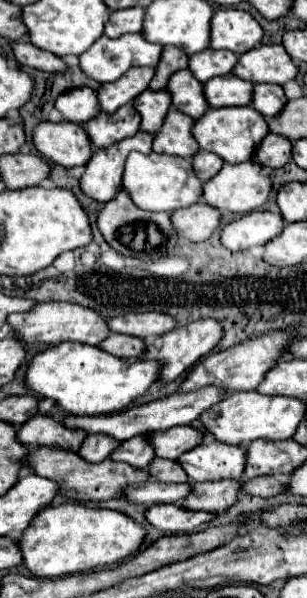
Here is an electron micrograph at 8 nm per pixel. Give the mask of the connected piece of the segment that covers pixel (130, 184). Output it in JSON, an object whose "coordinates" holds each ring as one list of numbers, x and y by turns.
{"coordinates":[[133,151,127,157,123,173,123,189,129,193,131,201,145,211,177,211,189,207,201,197,201,181,193,173,191,159,175,155,159,155,151,151,149,155]]}

